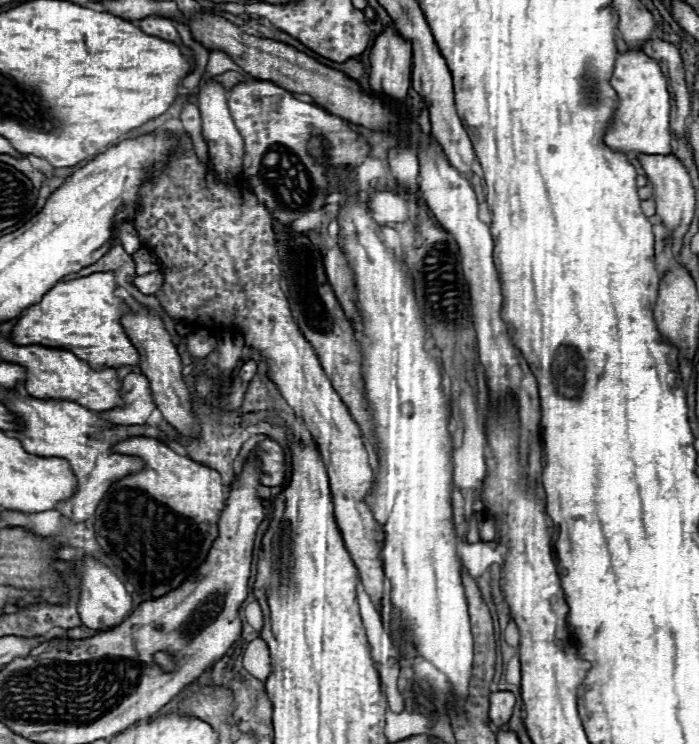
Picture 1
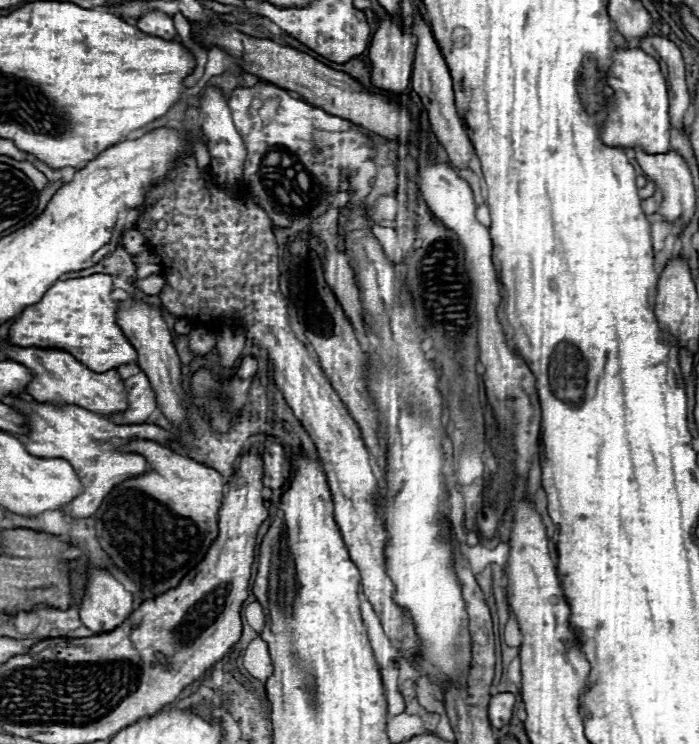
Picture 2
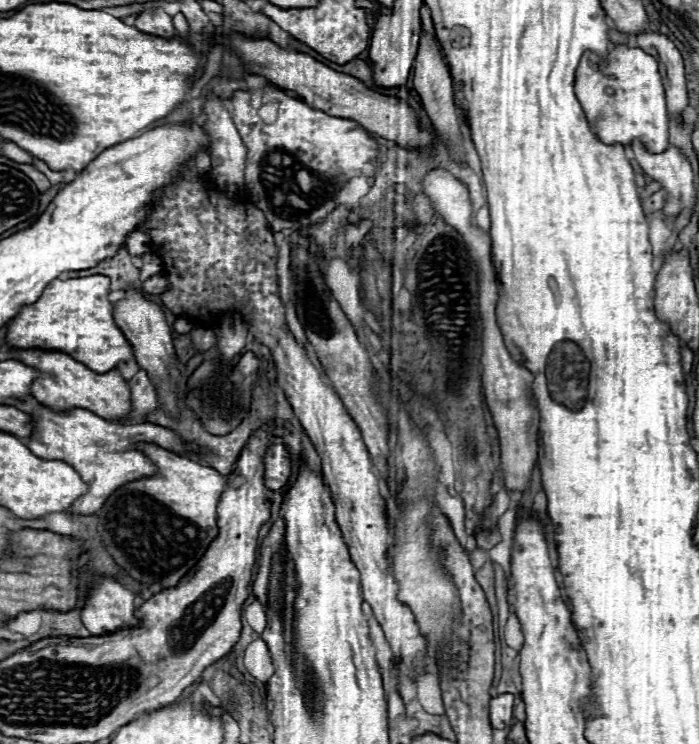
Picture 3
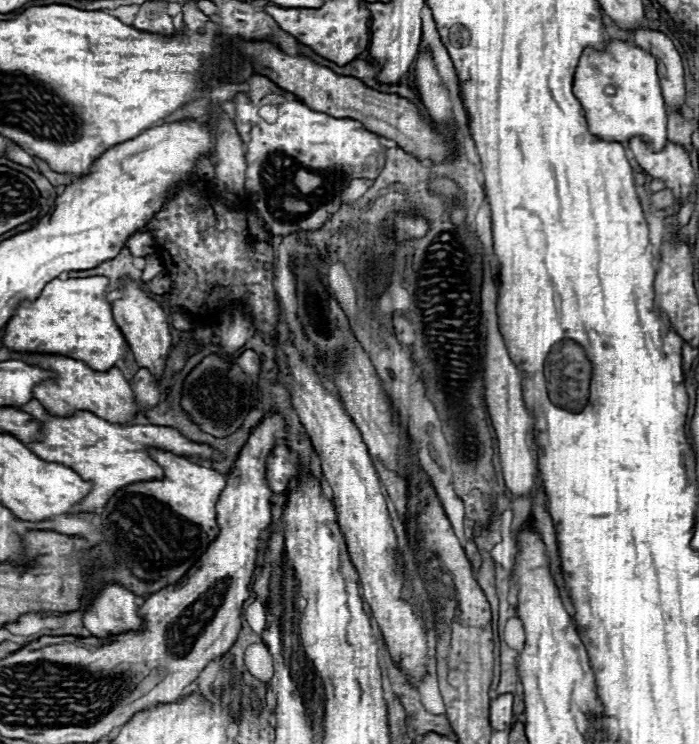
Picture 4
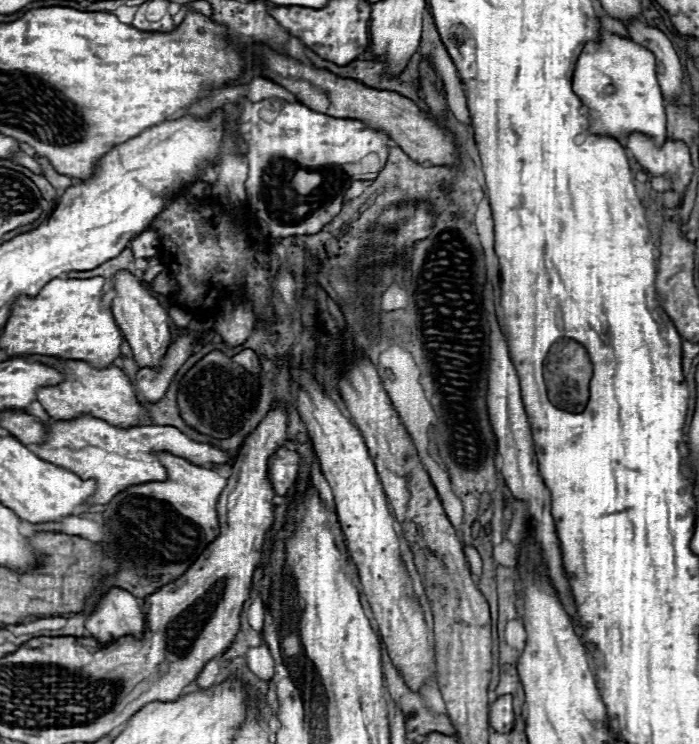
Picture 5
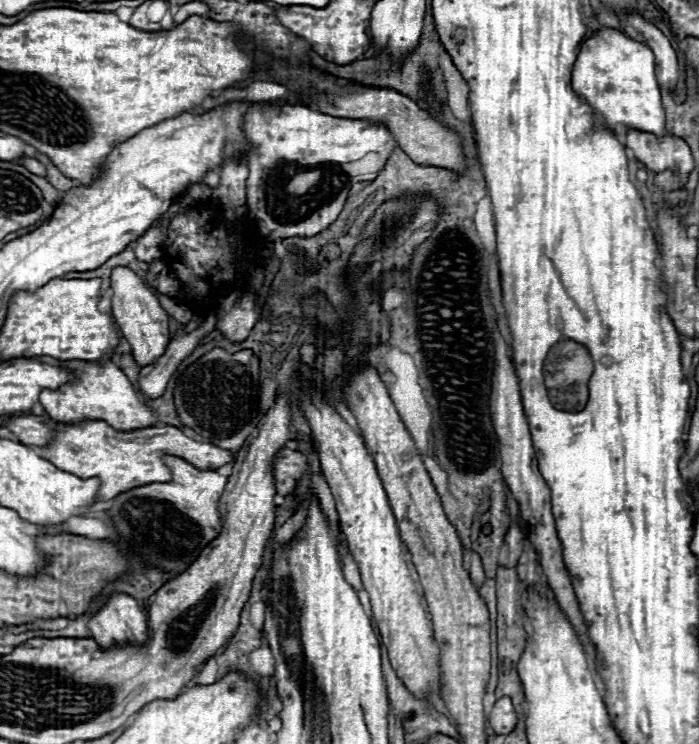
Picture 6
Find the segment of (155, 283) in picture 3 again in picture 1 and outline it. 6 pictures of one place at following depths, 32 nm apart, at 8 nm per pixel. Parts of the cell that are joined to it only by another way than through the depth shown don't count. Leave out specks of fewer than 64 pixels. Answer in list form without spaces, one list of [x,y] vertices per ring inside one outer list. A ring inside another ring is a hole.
[[[150,272],[150,274],[144,274],[144,276],[136,276],[134,280],[136,288],[144,294],[154,294],[160,286],[162,286],[162,280],[160,280],[160,272]]]

